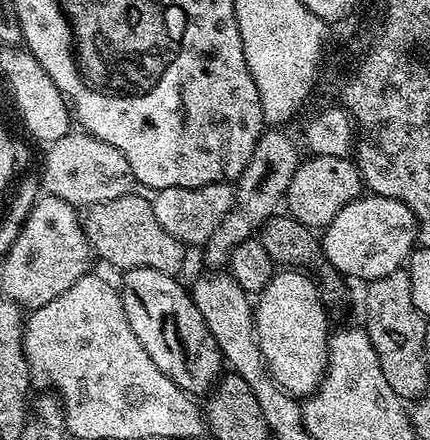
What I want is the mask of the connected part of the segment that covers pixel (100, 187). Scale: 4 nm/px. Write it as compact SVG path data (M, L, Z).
M73 131L47 146L42 189L47 196L57 197L77 207L87 207L133 192L134 178L130 163L126 163L126 155L122 155L118 147L102 143L102 139L91 137L86 132Z

